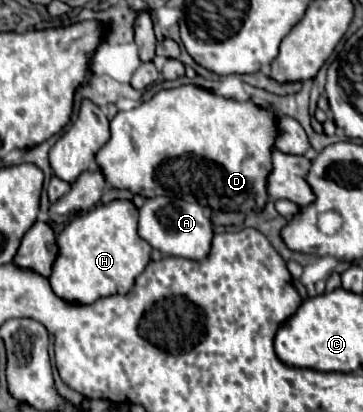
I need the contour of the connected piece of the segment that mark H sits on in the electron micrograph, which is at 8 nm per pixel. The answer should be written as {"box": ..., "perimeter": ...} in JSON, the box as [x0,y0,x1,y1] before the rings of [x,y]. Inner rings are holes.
{"box":[49,201,151,305],"perimeter":[[[111,201],[93,207],[67,223],[57,235],[59,251],[49,277],[53,293],[67,303],[79,305],[95,303],[99,297],[127,293],[137,275],[141,275],[151,261],[151,245],[137,235],[137,217],[139,211],[131,201]]]}

